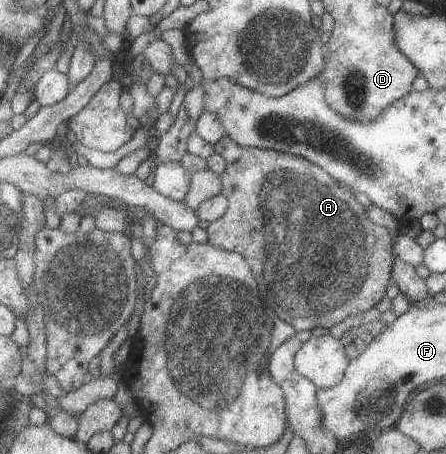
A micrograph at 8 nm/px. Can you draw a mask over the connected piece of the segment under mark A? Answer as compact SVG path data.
M224 135L218 143L216 143L215 151L224 158L227 162L227 168L221 175L222 192L226 195L229 201L228 212L220 220L214 221L209 225L207 233L209 236L209 243L222 247L228 252L240 253L257 277L258 285L261 290L262 299L265 305L268 305L274 313L278 313L277 317L282 322L288 323L292 326L295 332L302 330L311 330L314 327L329 327L337 323L340 319L346 317L354 317L358 313L364 313L378 304L378 301L385 297L386 287L389 285L389 278L391 277L390 267L392 266L392 243L393 232L384 227L380 227L371 223L367 218L365 207L354 198L352 192L347 188L338 187L336 181L330 178L330 175L322 170L318 165L313 165L312 162L306 161L305 158L299 156L292 156L283 152L274 154L272 150L264 150L261 148L245 147L238 145L238 141L234 141L232 137Z

